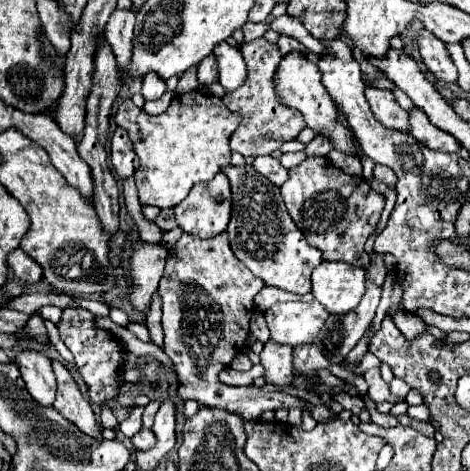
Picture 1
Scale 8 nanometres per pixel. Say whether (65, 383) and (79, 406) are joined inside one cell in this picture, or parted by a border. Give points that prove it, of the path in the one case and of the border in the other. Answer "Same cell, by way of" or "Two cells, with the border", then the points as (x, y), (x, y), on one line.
Same cell, by way of (68, 397)

